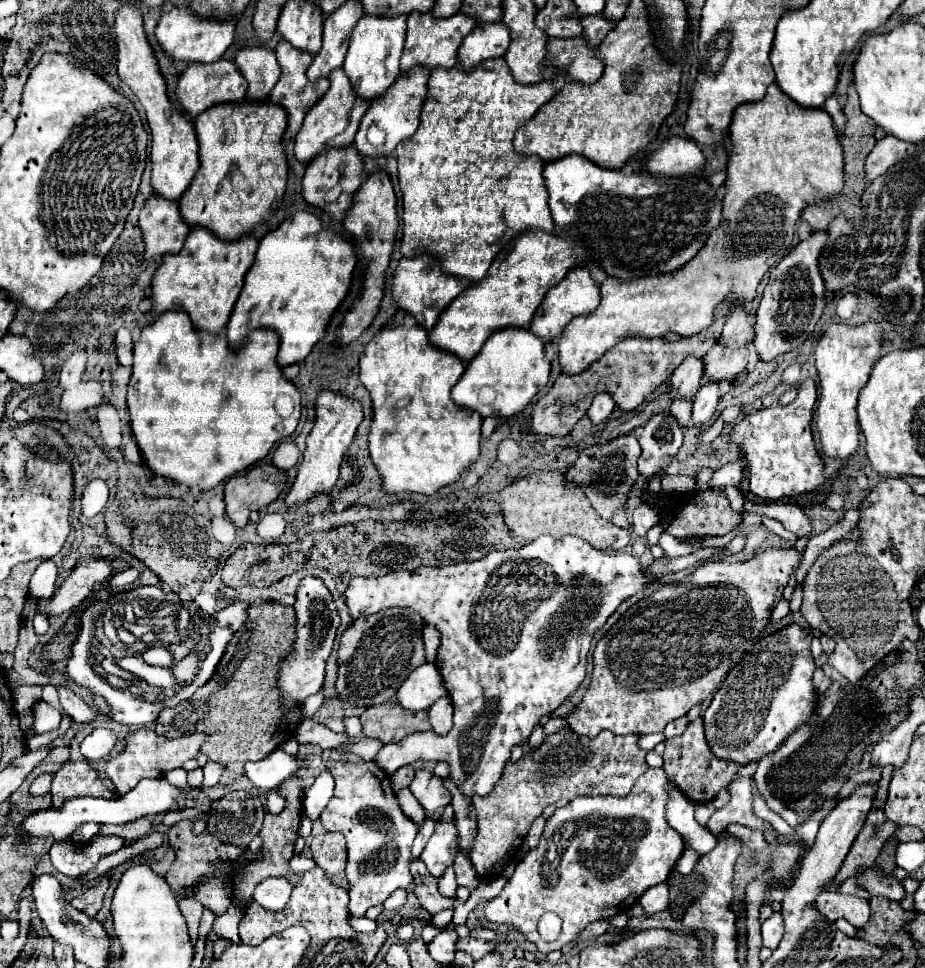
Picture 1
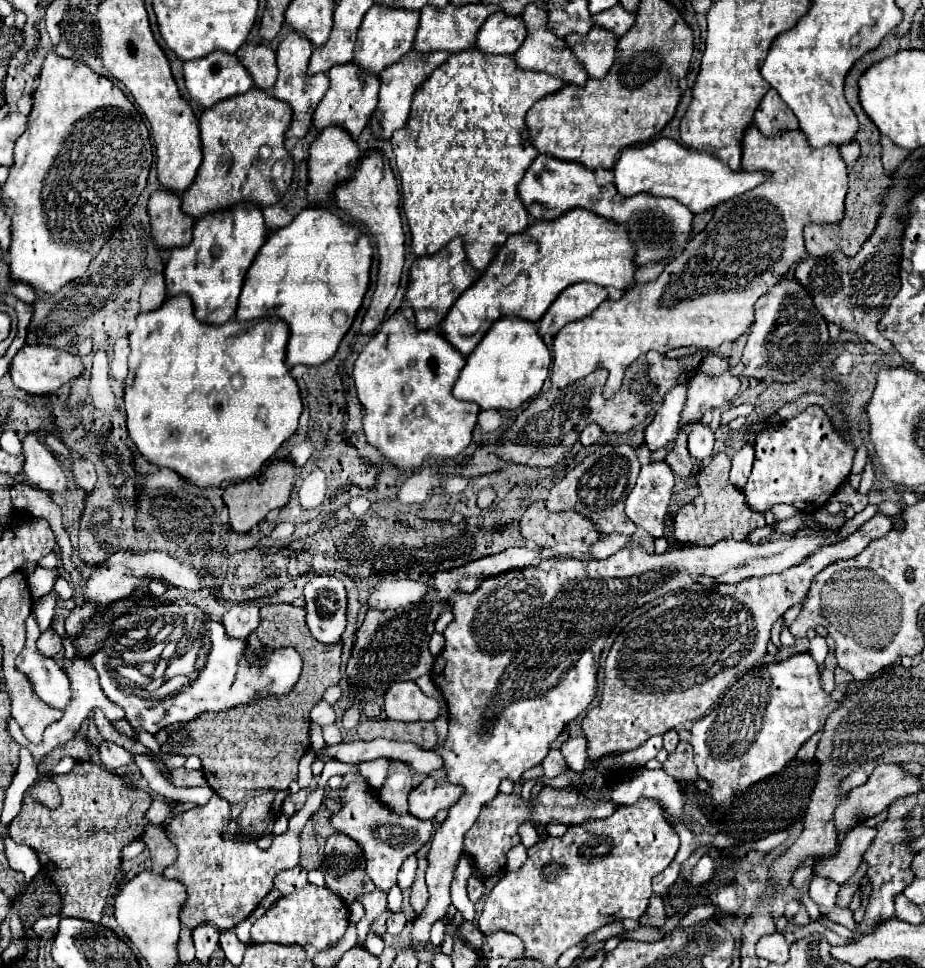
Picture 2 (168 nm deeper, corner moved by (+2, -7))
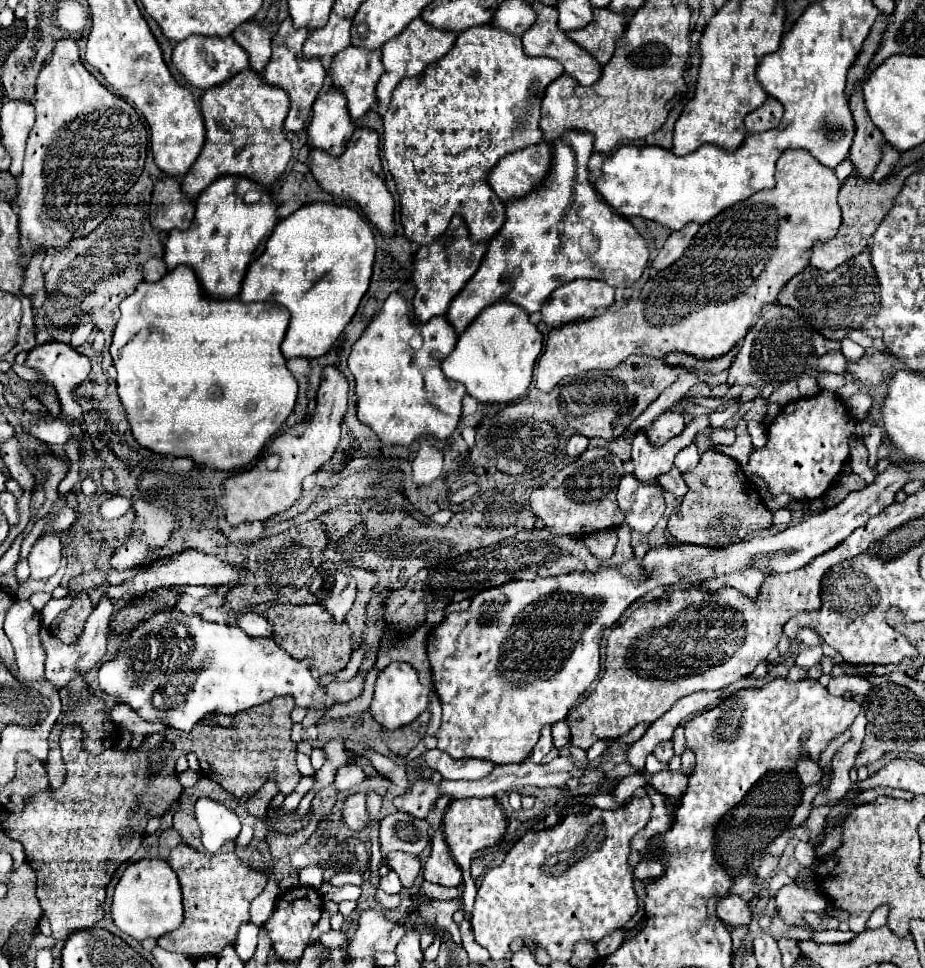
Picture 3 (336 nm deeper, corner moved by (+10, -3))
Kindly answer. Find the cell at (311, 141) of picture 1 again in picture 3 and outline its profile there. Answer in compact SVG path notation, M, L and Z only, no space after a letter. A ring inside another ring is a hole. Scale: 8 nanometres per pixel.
M349 46L339 52L331 62L333 86L341 88L347 96L347 108L353 120L361 118L375 98L375 86L383 74L381 50L363 50Z

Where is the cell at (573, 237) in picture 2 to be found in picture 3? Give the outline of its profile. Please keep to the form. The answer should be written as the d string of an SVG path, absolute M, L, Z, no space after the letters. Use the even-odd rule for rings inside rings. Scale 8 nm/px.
M571 130L551 142L551 168L545 180L537 190L529 192L523 198L511 198L505 204L503 228L491 238L479 270L467 282L463 292L459 292L459 296L455 296L455 300L451 302L447 318L457 332L465 330L465 326L471 324L485 306L495 302L513 302L525 308L529 314L533 314L551 296L551 292L563 286L565 282L577 278L595 278L611 284L613 288L627 288L641 278L645 266L649 264L647 242L631 222L615 214L611 206L599 200L593 184L589 182L587 162L591 154L593 154L591 132Z

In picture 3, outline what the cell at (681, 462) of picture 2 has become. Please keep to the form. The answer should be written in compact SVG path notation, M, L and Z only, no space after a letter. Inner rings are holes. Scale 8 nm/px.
M673 468L667 476L661 476L657 480L657 486L663 488L665 492L671 492L673 496L685 496L687 494L687 486L685 486L685 482L683 482L677 468Z

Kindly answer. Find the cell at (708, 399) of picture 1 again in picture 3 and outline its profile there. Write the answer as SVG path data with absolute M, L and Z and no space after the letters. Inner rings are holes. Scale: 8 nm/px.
M695 444L683 448L683 450L679 452L679 456L675 458L675 466L679 468L681 474L693 470L693 468L697 466L697 462L699 462L699 452L697 452L697 446L695 446Z

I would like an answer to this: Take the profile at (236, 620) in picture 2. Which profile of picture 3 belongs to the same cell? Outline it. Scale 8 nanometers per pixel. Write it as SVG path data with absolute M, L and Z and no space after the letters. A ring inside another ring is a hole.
M245 612L245 614L237 614L235 616L237 626L243 628L247 634L253 636L265 636L265 638L273 638L273 628L269 624L267 618L255 614L255 612Z

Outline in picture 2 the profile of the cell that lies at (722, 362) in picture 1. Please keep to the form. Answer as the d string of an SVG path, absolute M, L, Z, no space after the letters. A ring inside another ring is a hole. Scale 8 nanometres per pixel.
M697 372L689 380L689 390L687 390L687 404L683 410L683 420L685 422L697 422L701 416L711 410L725 406L735 398L735 394L741 388L739 376L731 372L723 372L719 376L709 376L705 372Z

